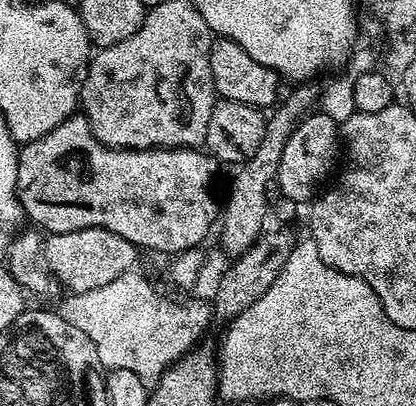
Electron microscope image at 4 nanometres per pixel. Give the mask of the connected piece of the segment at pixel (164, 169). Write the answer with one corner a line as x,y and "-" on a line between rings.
73,114
45,136
23,145
18,155
16,197
25,217
45,233
100,227
121,235
137,249
153,248
156,252
179,254
197,249
217,223
218,200
216,204
212,183
216,180
218,164
199,147
111,148
94,138
84,115

